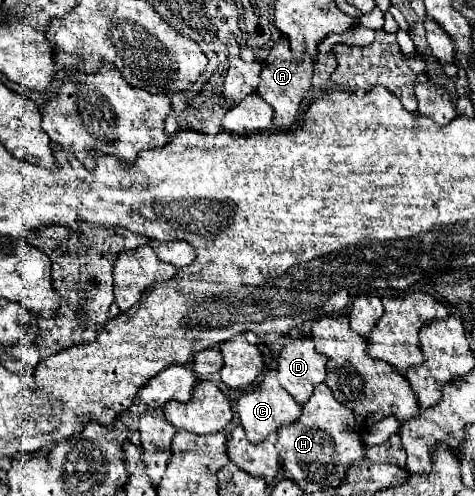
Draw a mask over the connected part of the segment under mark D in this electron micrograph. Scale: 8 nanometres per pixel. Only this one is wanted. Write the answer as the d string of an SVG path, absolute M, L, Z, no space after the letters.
M310 336L292 338L278 356L278 380L280 386L304 404L312 396L314 384L326 378L328 356L316 352Z

